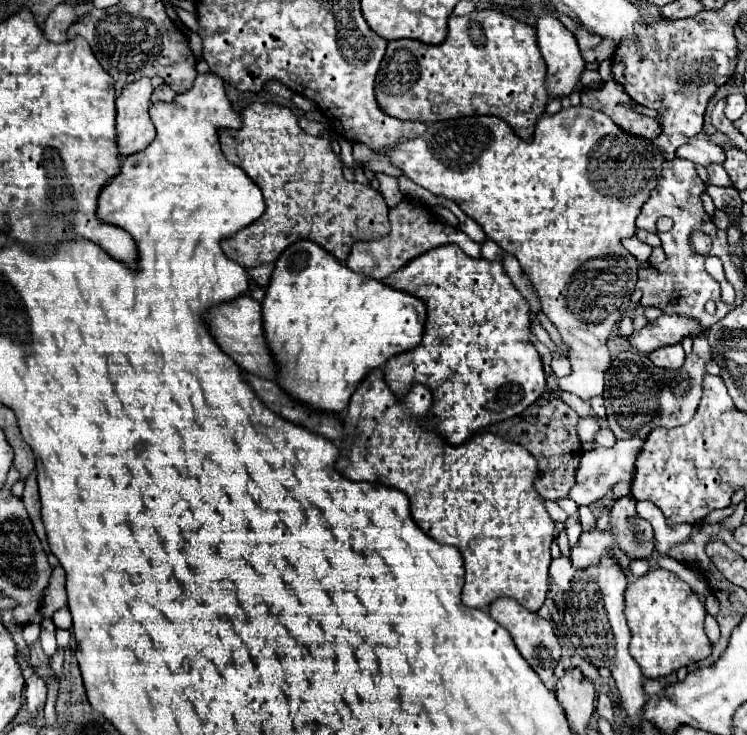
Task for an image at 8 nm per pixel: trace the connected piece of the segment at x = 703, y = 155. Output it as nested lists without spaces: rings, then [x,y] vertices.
[[[690,138],[688,144],[676,150],[676,156],[702,166],[708,166],[712,162],[724,162],[724,150],[712,142],[702,142],[702,138]]]

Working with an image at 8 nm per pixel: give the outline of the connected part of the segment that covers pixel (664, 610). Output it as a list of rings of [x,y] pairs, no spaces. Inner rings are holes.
[[[656,568],[636,578],[626,594],[626,620],[632,632],[630,654],[646,678],[662,678],[678,668],[710,656],[710,640],[704,632],[706,608],[692,588],[668,570]]]

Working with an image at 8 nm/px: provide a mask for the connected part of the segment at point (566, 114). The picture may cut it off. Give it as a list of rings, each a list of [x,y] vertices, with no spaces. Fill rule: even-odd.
[[[568,106],[568,108],[562,108],[560,112],[556,114],[544,114],[538,118],[536,122],[536,138],[532,142],[526,142],[526,140],[520,140],[514,130],[498,116],[466,116],[466,118],[456,118],[456,120],[440,120],[440,122],[430,122],[426,132],[420,136],[420,138],[414,138],[414,140],[406,140],[402,144],[396,144],[392,150],[386,152],[386,156],[390,158],[390,162],[398,168],[404,170],[404,174],[416,182],[418,186],[424,186],[426,190],[430,190],[432,194],[442,194],[444,198],[450,198],[454,200],[462,212],[466,212],[470,218],[474,218],[486,232],[486,236],[490,240],[494,240],[502,250],[514,254],[520,262],[520,266],[526,270],[532,286],[536,288],[538,292],[538,298],[542,302],[542,312],[552,320],[552,324],[558,328],[560,336],[562,336],[562,344],[568,348],[568,360],[572,364],[572,372],[566,376],[566,378],[560,378],[558,384],[562,390],[582,398],[586,404],[590,404],[590,400],[594,396],[602,396],[604,393],[604,372],[608,370],[610,366],[610,352],[608,352],[608,338],[610,338],[610,332],[614,328],[616,322],[620,322],[620,318],[624,316],[626,308],[628,308],[628,302],[630,302],[630,294],[634,292],[636,288],[636,280],[638,280],[638,262],[634,258],[626,258],[628,252],[626,248],[622,246],[622,238],[628,238],[628,236],[634,236],[636,232],[636,218],[640,214],[640,208],[642,204],[648,200],[648,194],[650,190],[656,188],[658,184],[658,176],[660,176],[660,170],[662,170],[662,164],[666,162],[664,154],[656,148],[654,140],[646,140],[646,138],[640,138],[640,136],[632,136],[624,130],[620,130],[620,126],[616,126],[612,122],[612,118],[608,118],[606,114],[602,114],[600,110],[590,110],[588,106]]]

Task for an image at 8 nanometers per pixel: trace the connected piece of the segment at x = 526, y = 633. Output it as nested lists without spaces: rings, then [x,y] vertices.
[[[498,598],[496,602],[492,602],[490,616],[510,632],[518,652],[524,656],[524,660],[530,664],[530,668],[542,678],[542,682],[548,682],[554,676],[554,668],[560,660],[560,644],[558,644],[552,624],[548,620],[540,618],[538,614],[524,610],[524,606],[520,606],[512,598]]]

